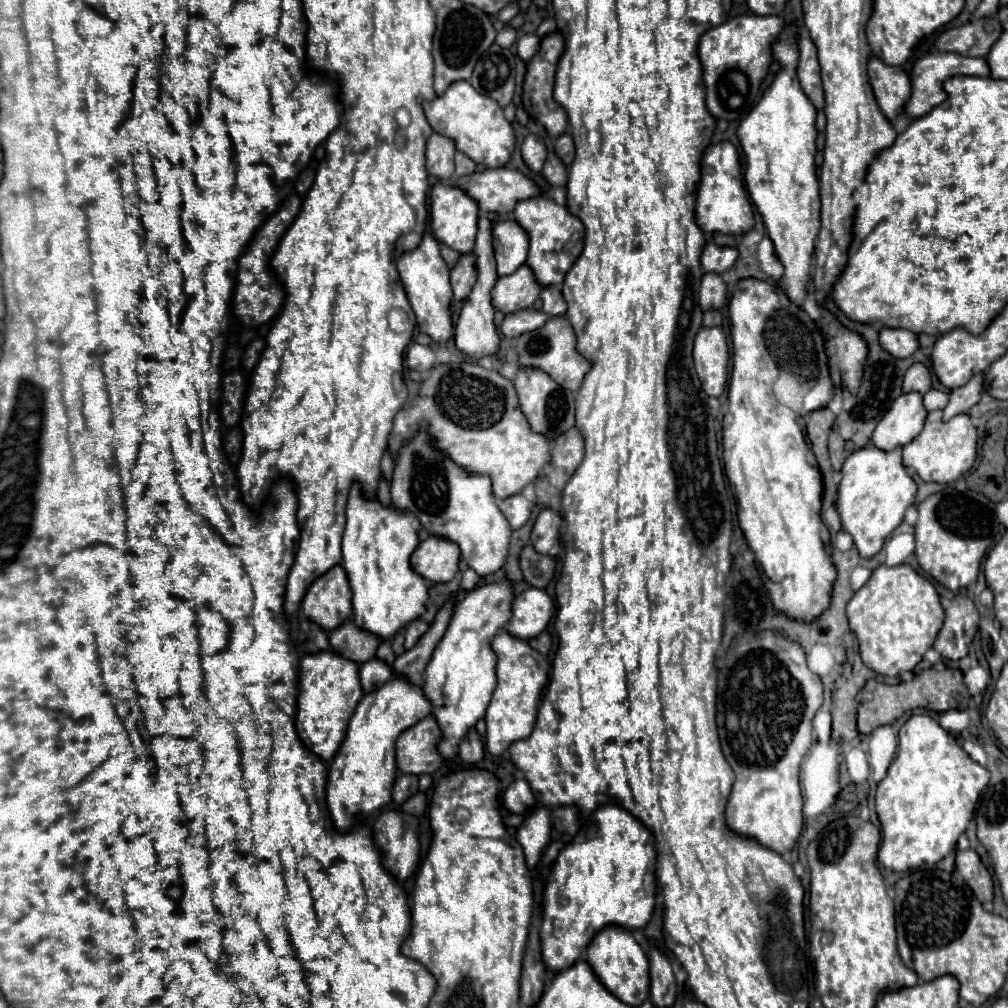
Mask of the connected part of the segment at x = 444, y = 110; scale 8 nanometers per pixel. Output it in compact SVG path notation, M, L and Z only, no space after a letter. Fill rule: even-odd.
M461 80L451 84L443 96L437 96L433 102L423 102L423 108L431 128L455 140L457 150L465 152L477 164L485 168L501 168L511 160L515 150L515 132L511 122L503 116L503 108L499 108L495 100L475 92L469 82Z

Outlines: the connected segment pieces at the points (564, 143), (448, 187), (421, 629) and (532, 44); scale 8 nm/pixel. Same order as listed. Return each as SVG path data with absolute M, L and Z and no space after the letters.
M565 132L563 136L555 138L555 150L557 150L559 158L563 160L563 164L565 164L565 166L569 166L569 164L571 164L571 160L575 158L575 144L573 144L571 134L567 134L567 132Z
M437 182L431 188L431 228L433 228L433 234L449 248L457 250L459 254L473 252L477 220L479 220L479 204L475 204L475 200L467 196L467 192L463 192L461 188L455 188L455 184L445 184L445 182Z
M421 618L413 620L405 630L405 650L411 650L417 644L417 640L425 634L427 628L429 628L429 624L425 620L421 620Z
M525 34L519 38L517 42L517 54L521 60L529 62L531 56L535 56L535 52L539 50L539 36L537 34Z

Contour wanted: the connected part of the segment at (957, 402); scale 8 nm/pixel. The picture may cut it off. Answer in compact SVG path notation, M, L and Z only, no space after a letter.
M979 372L979 374L975 374L965 386L951 390L951 400L949 400L947 408L943 410L943 420L949 420L949 418L953 418L953 416L957 416L957 414L967 412L969 408L973 408L973 406L981 400L981 396L985 394L983 376L985 376L985 374Z

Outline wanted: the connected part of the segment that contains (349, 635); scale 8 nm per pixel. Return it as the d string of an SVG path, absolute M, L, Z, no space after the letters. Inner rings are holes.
M355 622L343 624L343 628L335 628L335 632L329 632L331 648L333 652L361 664L375 656L379 646L379 636L355 626Z

